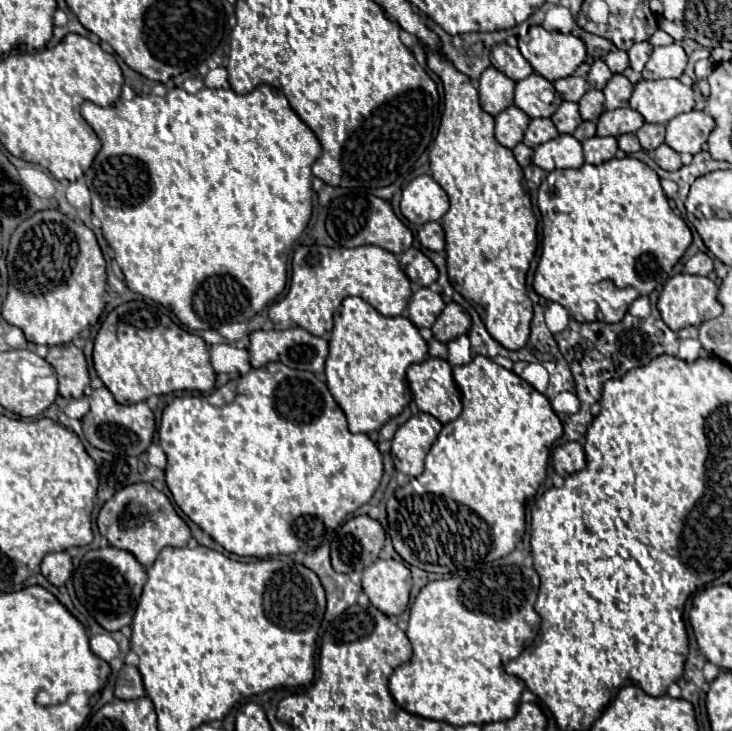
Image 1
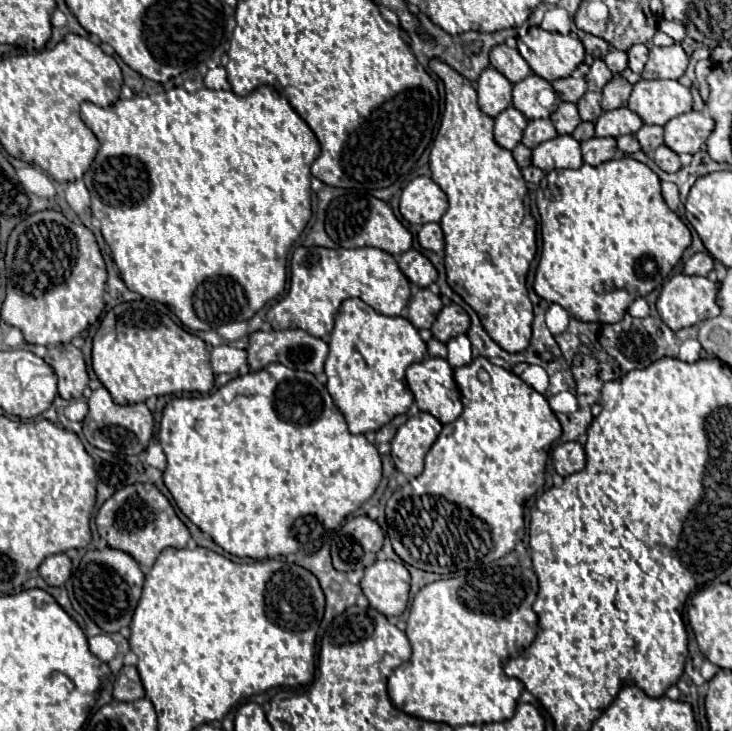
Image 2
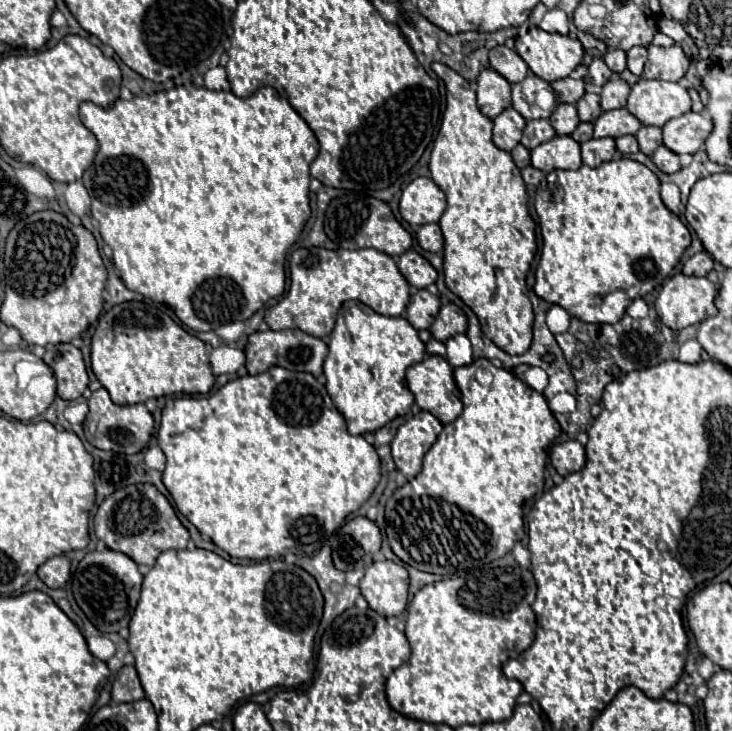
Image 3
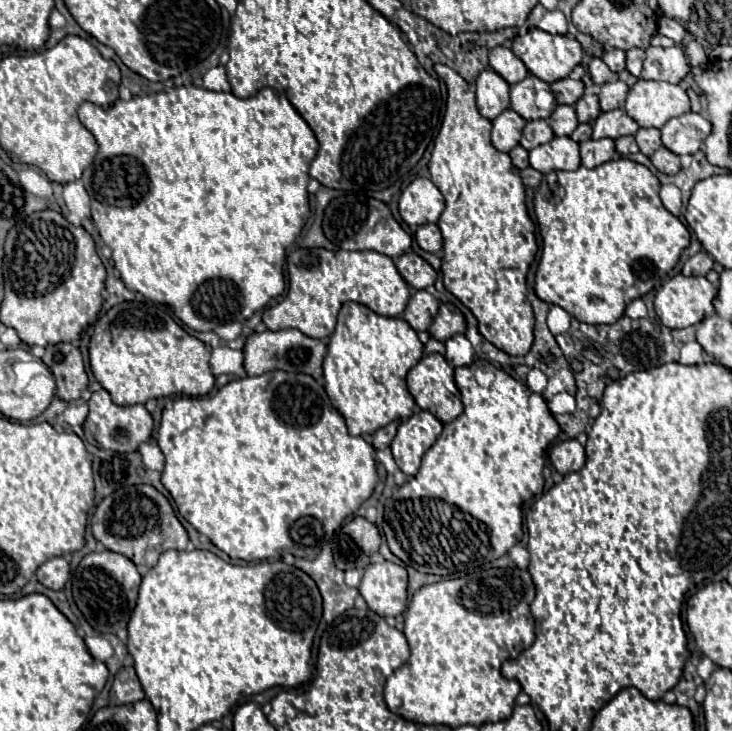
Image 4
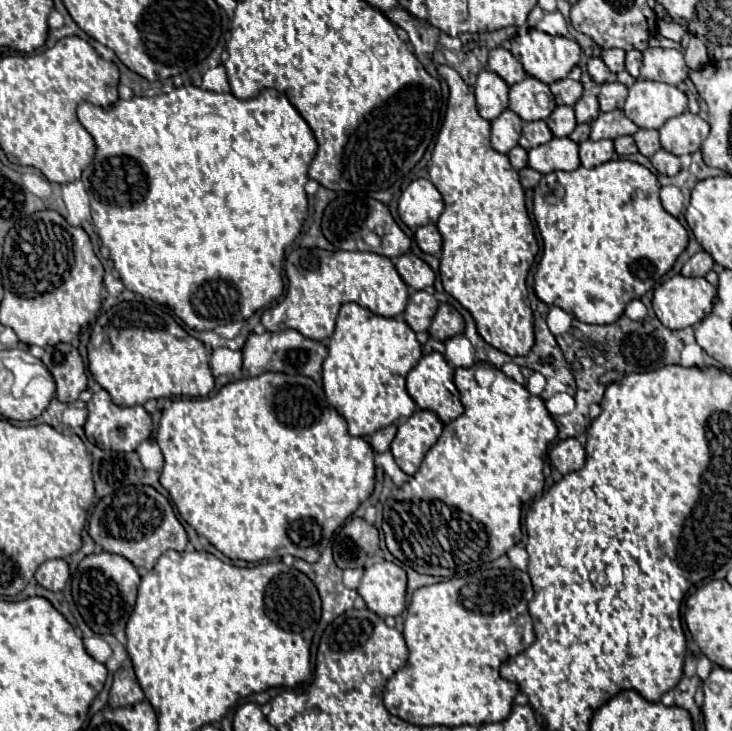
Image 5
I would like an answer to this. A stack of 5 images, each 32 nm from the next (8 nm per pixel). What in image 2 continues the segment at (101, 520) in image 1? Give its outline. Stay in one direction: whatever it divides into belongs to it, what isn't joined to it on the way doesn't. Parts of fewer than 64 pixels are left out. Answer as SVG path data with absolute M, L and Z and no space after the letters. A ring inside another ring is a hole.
M132 484L114 492L96 514L96 530L110 548L130 554L140 566L152 566L166 548L186 548L190 540L188 528L176 516L168 498L154 484Z

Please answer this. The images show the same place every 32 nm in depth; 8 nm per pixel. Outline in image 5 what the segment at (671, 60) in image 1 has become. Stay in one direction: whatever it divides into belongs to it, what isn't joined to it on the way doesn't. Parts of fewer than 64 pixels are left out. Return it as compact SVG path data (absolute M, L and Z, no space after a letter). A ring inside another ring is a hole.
M648 48L642 58L640 76L644 80L656 80L664 84L678 86L688 78L690 68L684 62L684 54L680 50L664 50L664 48Z

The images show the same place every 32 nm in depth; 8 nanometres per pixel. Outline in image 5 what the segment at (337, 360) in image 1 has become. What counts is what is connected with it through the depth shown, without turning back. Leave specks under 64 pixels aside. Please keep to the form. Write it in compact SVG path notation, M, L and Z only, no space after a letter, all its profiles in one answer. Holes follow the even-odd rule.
M344 304L336 318L336 330L328 342L328 356L324 360L324 394L328 402L346 418L352 436L370 436L394 422L402 422L416 410L414 400L406 392L406 374L422 358L422 348L408 324L396 318L376 316L358 304Z

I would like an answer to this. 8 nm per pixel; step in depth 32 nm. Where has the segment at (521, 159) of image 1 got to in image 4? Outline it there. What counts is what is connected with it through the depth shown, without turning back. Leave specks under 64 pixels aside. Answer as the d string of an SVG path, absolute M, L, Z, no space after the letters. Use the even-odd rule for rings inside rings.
M516 146L510 150L510 158L512 158L512 164L516 168L526 168L528 166L528 150L522 148L522 146Z

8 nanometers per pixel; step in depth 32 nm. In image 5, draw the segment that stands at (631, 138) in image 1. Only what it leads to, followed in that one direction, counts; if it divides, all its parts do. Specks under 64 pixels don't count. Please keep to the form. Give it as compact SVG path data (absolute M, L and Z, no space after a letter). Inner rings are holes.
M620 136L614 140L614 148L620 156L630 156L630 154L636 154L638 148L636 148L636 142L632 136Z

